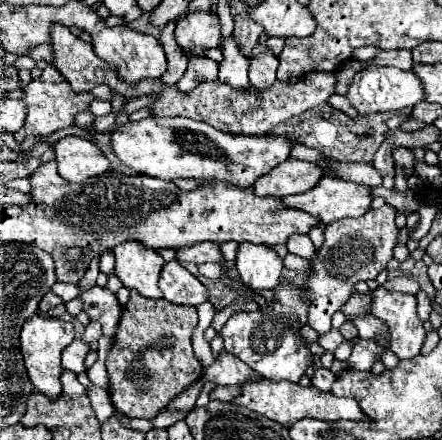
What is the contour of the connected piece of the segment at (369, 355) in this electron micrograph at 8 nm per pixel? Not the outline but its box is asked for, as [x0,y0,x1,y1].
[349,339,383,369]

